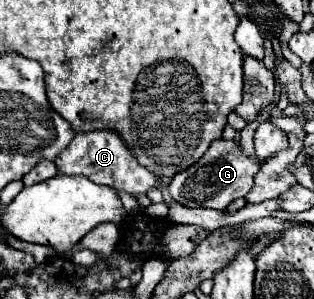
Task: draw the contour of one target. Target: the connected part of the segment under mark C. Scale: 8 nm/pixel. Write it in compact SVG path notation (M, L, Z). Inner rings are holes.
M102 128L102 130L92 130L92 132L78 132L72 142L68 144L66 150L62 150L56 158L56 166L62 174L80 174L90 178L96 184L106 184L114 190L140 196L146 194L152 188L160 186L160 178L138 164L138 160L132 156L132 150L124 144L122 136L114 128Z

